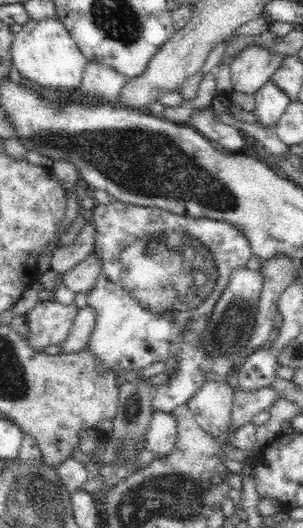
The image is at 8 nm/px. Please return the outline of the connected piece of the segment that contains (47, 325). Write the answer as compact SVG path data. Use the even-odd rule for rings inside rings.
M54 295L48 300L38 300L25 314L25 338L30 348L45 353L46 347L62 344L70 334L78 309L75 302L63 304Z

